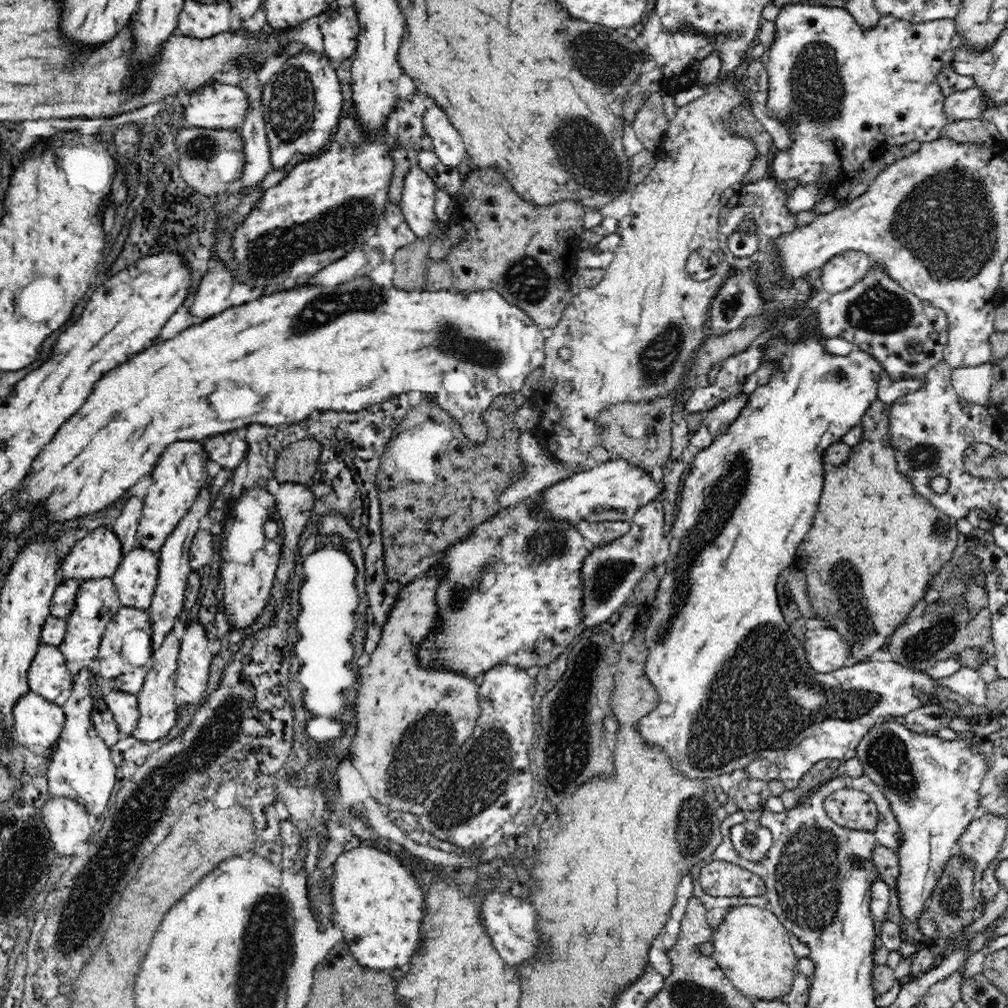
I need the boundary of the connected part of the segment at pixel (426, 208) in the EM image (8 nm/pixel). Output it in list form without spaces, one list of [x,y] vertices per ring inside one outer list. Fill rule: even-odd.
[[[419,164],[412,166],[404,176],[404,188],[399,206],[405,221],[417,238],[432,234],[438,221],[434,208],[437,188],[428,173]]]

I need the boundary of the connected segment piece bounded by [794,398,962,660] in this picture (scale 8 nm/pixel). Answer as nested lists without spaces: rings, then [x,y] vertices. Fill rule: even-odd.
[[[878,398],[874,400],[859,425],[864,431],[862,441],[851,448],[846,462],[825,471],[817,514],[794,558],[794,565],[806,576],[807,595],[818,624],[838,631],[843,642],[854,646],[852,656],[856,660],[864,660],[876,650],[888,649],[892,628],[900,624],[910,614],[914,604],[925,596],[930,578],[933,580],[942,566],[953,558],[953,552],[962,539],[956,529],[957,519],[944,514],[922,498],[910,480],[895,466],[894,449],[890,446],[889,437],[890,410],[891,404]],[[836,588],[850,588],[852,592],[854,588],[864,588],[868,608],[874,610],[864,610],[862,604],[860,610],[856,610],[854,604],[848,604],[848,596],[838,596]]]

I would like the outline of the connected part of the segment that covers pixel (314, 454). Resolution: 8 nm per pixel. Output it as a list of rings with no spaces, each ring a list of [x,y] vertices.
[[[307,437],[289,444],[278,455],[274,478],[282,483],[309,485],[318,468],[318,456],[322,447],[316,439]]]

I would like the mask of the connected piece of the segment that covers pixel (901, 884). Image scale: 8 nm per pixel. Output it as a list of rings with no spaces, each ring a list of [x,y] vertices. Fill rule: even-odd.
[[[890,720],[875,725],[858,743],[856,757],[864,773],[883,792],[900,833],[900,846],[896,848],[899,860],[896,891],[902,915],[898,948],[901,958],[912,958],[924,948],[926,936],[921,932],[920,919],[925,916],[933,890],[944,875],[946,861],[980,806],[978,792],[988,766],[986,758],[971,746],[979,740],[976,734],[956,740],[915,734],[901,720]]]

